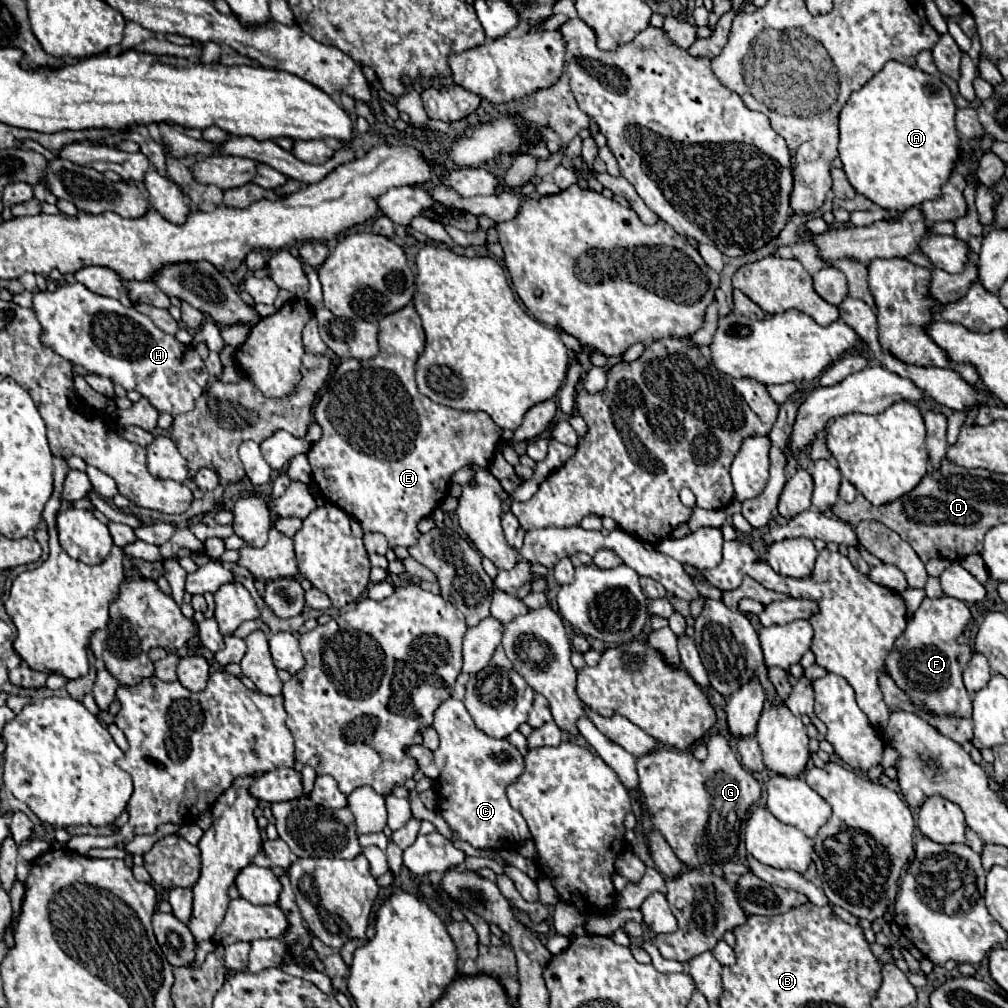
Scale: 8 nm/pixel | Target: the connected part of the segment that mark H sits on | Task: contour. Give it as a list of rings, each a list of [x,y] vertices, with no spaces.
[[[64,284],[58,286],[54,292],[38,290],[34,294],[34,312],[42,326],[40,340],[44,346],[52,348],[58,356],[66,358],[68,362],[86,368],[98,376],[106,376],[126,390],[136,390],[144,398],[148,398],[160,412],[170,412],[172,416],[190,412],[194,408],[196,398],[206,390],[208,384],[208,370],[192,346],[176,342],[174,336],[162,332],[154,326],[154,322],[140,314],[134,306],[122,306],[118,300],[94,294],[84,284]]]

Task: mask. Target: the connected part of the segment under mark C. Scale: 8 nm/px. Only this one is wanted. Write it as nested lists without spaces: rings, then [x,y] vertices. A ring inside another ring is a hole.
[[[454,698],[434,712],[432,726],[440,736],[440,746],[434,752],[434,762],[442,770],[438,778],[438,810],[456,838],[474,848],[516,850],[522,840],[530,838],[530,830],[522,814],[510,806],[506,786],[522,774],[524,756],[506,738],[496,740],[480,732],[464,704]]]

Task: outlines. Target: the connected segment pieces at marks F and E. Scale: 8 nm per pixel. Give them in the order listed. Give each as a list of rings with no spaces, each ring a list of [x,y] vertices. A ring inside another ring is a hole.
[[[952,596],[924,598],[920,608],[908,620],[904,634],[896,640],[894,650],[886,660],[886,672],[894,678],[900,688],[910,692],[912,700],[918,700],[924,708],[938,714],[970,716],[972,698],[962,682],[962,668],[968,664],[970,656],[966,646],[960,646],[956,638],[968,626],[972,614],[968,606]]]
[[[414,302],[392,312],[390,316],[384,316],[378,324],[380,354],[364,362],[364,370],[358,370],[358,360],[344,360],[336,368],[334,376],[328,380],[328,392],[314,408],[314,418],[322,426],[322,438],[310,446],[308,462],[314,472],[314,484],[328,502],[336,504],[352,518],[356,518],[362,530],[384,534],[392,548],[408,548],[414,546],[420,536],[416,528],[418,522],[422,518],[428,518],[446,498],[452,472],[464,468],[470,462],[484,468],[490,466],[502,430],[486,412],[464,412],[446,408],[420,394],[414,378],[416,360],[424,352],[426,336]],[[364,390],[372,392],[378,402],[362,402]]]

